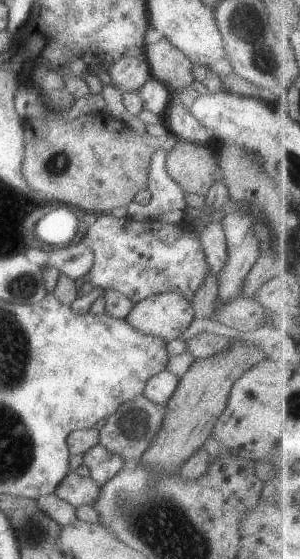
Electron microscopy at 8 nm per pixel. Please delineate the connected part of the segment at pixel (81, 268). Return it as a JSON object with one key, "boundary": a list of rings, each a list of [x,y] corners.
{"boundary":[[[85,241],[66,244],[47,250],[46,267],[56,268],[59,273],[79,282],[92,266],[93,254]]]}

